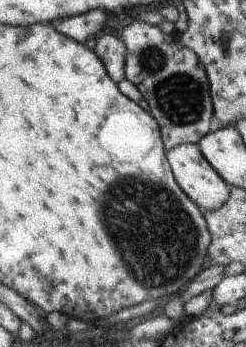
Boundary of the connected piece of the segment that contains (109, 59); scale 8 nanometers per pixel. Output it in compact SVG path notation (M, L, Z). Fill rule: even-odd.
M106 30L100 32L94 39L96 41L94 54L102 61L110 80L117 84L124 79L125 46L118 38L107 34Z

